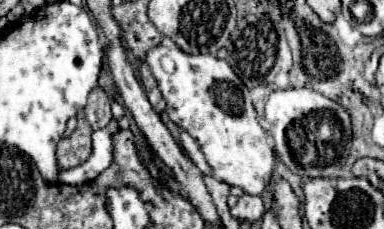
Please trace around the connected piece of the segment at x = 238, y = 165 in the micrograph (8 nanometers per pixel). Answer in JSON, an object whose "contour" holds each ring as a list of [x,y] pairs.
{"contour":[[[170,42],[150,50],[146,62],[166,100],[166,114],[176,126],[188,130],[190,136],[200,142],[200,150],[212,168],[212,176],[230,186],[242,188],[246,194],[260,194],[270,180],[274,152],[258,124],[248,88],[228,62],[204,54],[186,54]]]}

